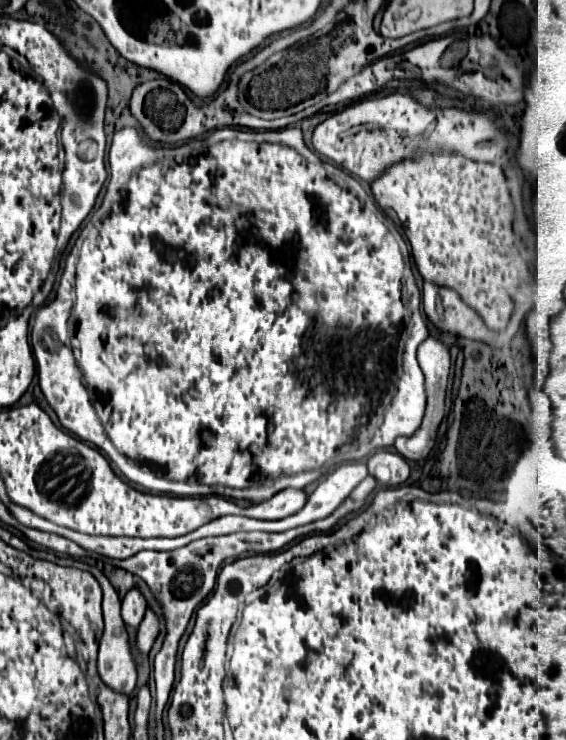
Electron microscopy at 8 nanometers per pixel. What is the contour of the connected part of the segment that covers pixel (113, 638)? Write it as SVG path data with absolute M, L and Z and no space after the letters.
M94 571L92 575L98 579L102 591L104 591L104 633L100 639L100 649L98 649L98 675L104 681L104 685L112 687L112 691L116 693L124 693L130 695L136 687L136 665L134 659L130 655L130 643L128 643L128 633L126 633L126 625L120 617L120 597L114 591L114 587L110 585L110 581L104 577L104 573Z

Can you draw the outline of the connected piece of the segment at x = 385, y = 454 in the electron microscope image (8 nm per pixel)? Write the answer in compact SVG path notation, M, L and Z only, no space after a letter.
M380 449L366 461L370 475L376 479L380 487L398 487L410 475L410 467L406 459L398 453Z

